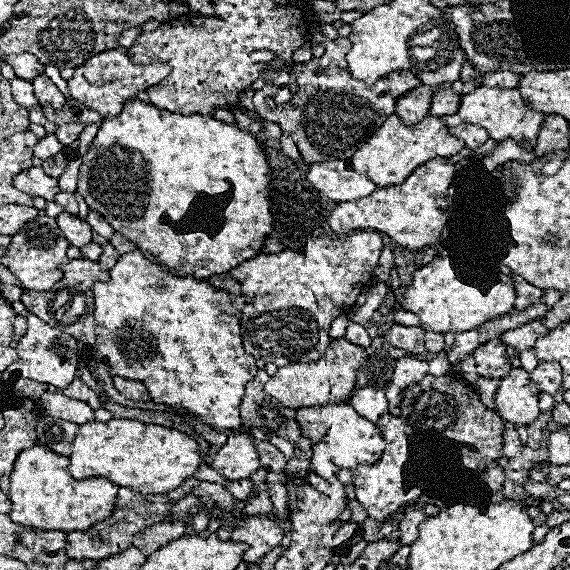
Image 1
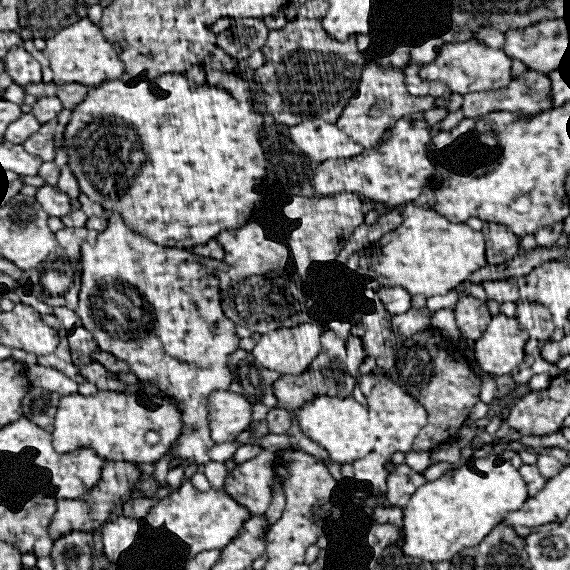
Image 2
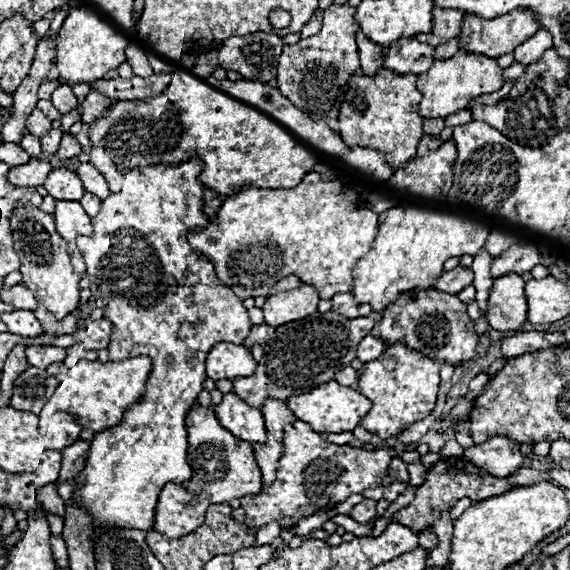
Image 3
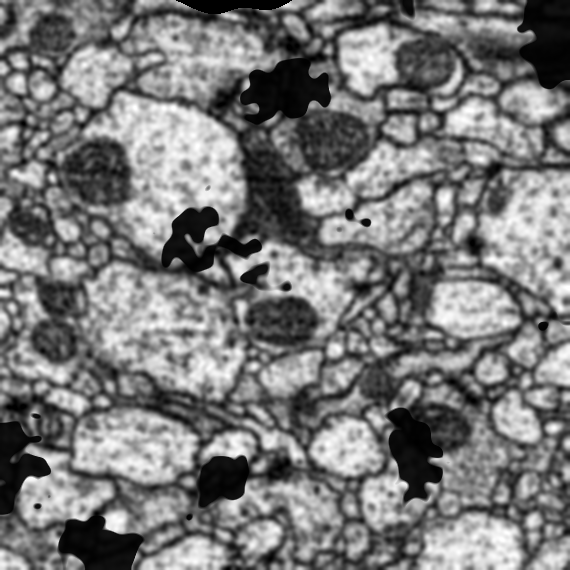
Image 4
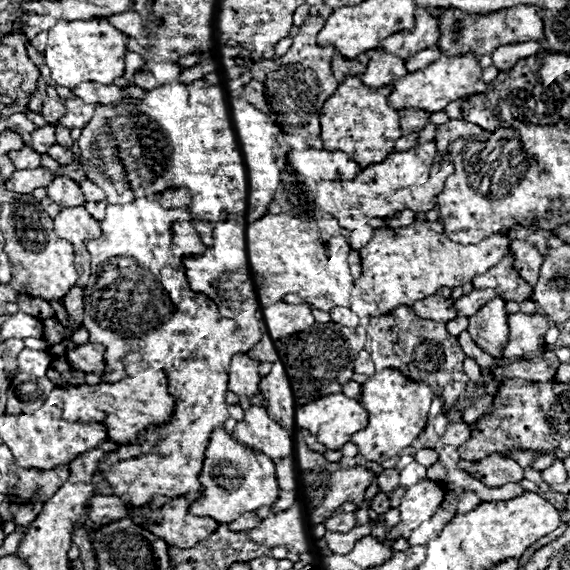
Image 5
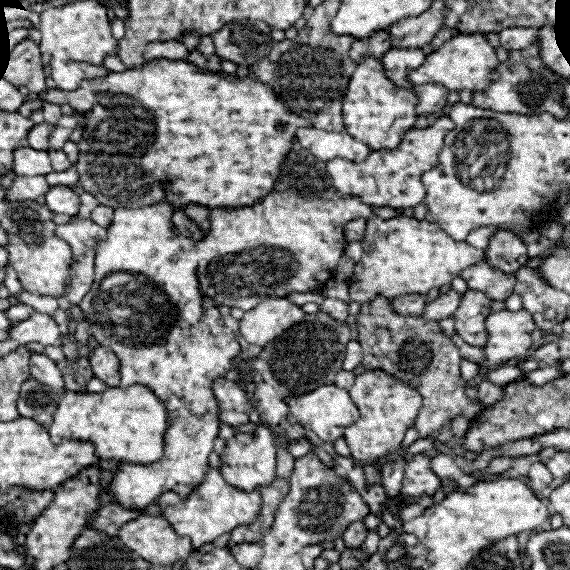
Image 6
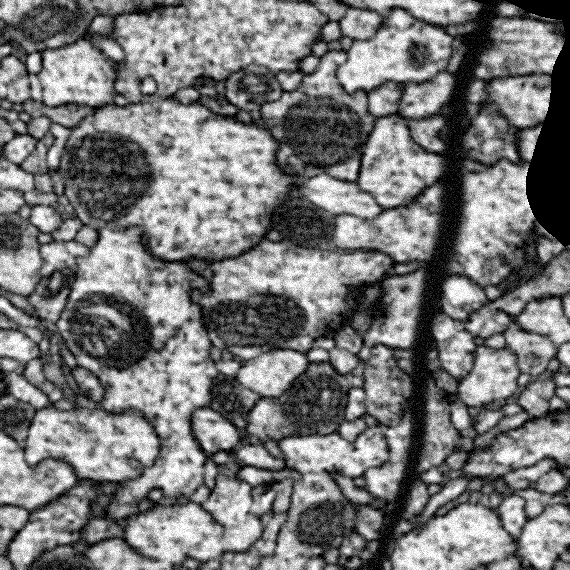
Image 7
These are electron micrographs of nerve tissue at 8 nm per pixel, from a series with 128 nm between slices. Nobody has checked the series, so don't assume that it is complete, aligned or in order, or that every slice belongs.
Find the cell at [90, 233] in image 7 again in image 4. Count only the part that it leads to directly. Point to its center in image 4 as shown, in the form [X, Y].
[98, 256]

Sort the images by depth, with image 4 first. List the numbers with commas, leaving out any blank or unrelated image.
4, 1, 2, 7, 6, 5, 3

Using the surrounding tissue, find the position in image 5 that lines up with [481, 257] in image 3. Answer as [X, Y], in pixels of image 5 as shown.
[467, 287]

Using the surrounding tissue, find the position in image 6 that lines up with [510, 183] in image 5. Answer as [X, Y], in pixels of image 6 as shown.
[499, 178]

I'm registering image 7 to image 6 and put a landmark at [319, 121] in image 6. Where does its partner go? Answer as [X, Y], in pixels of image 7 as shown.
[331, 173]

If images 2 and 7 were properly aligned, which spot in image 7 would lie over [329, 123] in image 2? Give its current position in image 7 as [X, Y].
[339, 178]

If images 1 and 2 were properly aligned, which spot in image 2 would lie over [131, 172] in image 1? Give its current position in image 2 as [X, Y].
[109, 142]

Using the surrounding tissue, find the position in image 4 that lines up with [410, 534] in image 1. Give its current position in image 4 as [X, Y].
[415, 548]

